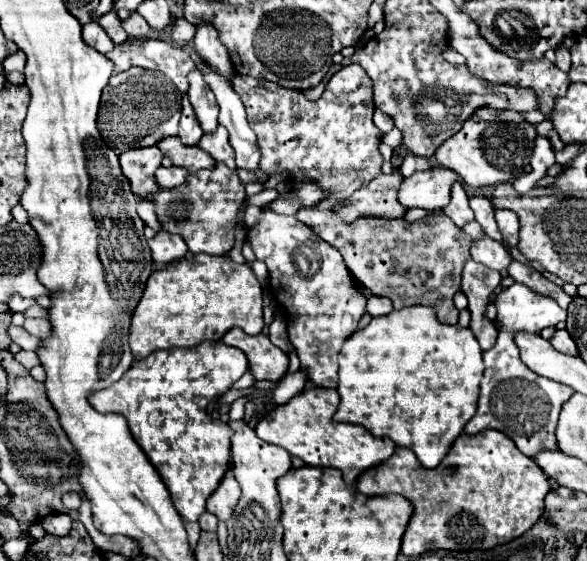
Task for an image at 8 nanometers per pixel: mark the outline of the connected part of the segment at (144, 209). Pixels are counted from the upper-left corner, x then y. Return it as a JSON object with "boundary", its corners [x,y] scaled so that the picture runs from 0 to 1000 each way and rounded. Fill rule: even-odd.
{"boundary":[[[240,351],[233,355],[233,380],[261,412],[274,412],[274,398],[267,394],[264,376],[261,376],[261,362],[254,355],[240,355]]]}

